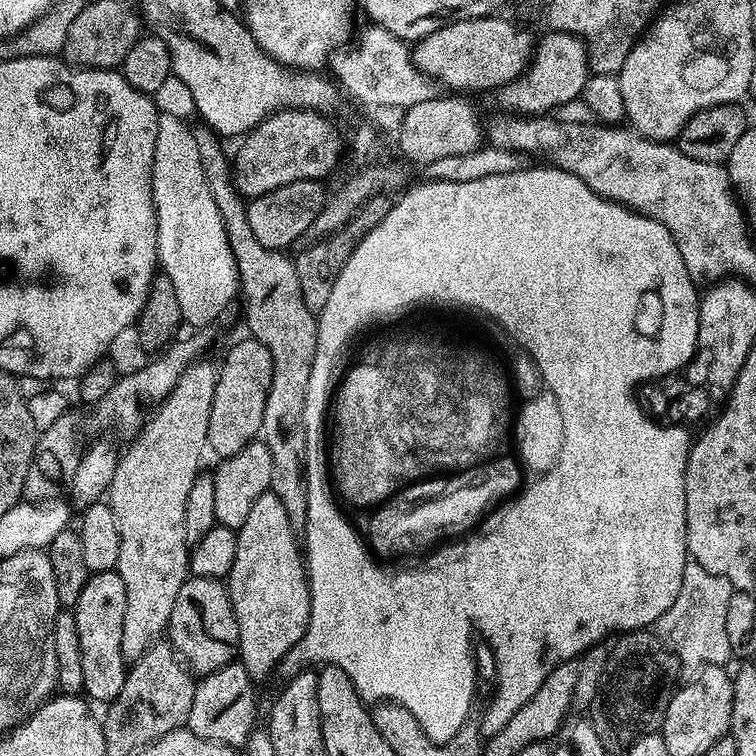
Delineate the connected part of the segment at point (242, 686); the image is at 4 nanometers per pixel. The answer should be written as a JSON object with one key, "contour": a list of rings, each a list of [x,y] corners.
{"contour":[[[239,662],[222,666],[217,672],[207,673],[196,685],[194,706],[190,706],[190,718],[186,725],[188,731],[203,740],[228,744],[237,750],[243,749],[257,727],[256,692],[252,684],[254,677]]]}

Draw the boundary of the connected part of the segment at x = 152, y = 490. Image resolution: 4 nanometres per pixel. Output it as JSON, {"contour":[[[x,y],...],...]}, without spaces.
{"contour":[[[204,358],[197,359],[182,374],[182,378],[178,380],[174,390],[164,400],[160,401],[156,412],[152,417],[143,421],[142,427],[135,433],[136,441],[128,448],[128,453],[119,457],[116,472],[112,475],[112,483],[107,489],[106,496],[112,506],[112,513],[118,522],[118,530],[120,531],[120,549],[118,550],[118,558],[116,559],[115,572],[122,578],[122,582],[126,586],[126,622],[122,624],[122,654],[125,661],[135,662],[138,658],[142,658],[142,654],[154,643],[157,643],[165,635],[168,623],[170,622],[170,610],[174,610],[174,602],[178,598],[178,590],[182,590],[185,580],[189,579],[188,571],[188,553],[190,551],[190,533],[186,524],[186,502],[190,494],[190,486],[194,486],[196,477],[201,475],[200,459],[206,453],[206,441],[208,439],[208,419],[210,418],[210,406],[214,402],[214,390],[218,386],[218,378],[220,377],[220,369],[214,363],[211,364]]]}

